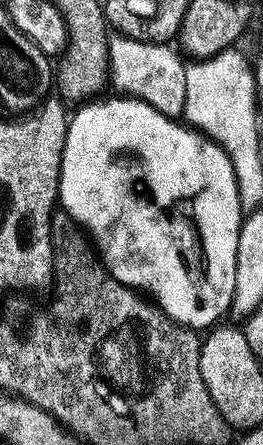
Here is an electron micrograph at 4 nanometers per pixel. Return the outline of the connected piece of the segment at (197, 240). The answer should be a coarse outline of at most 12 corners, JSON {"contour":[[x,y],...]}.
{"contour":[[138,98],[71,115],[59,205],[178,325],[232,309],[218,143]]}

